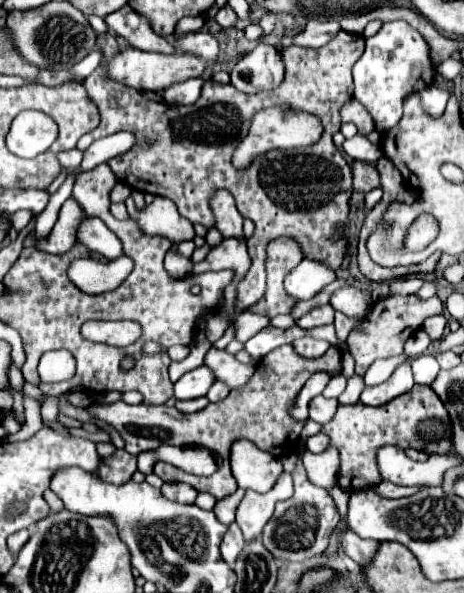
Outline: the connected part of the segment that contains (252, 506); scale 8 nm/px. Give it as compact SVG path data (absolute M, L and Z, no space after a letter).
M285 472L277 480L277 484L265 494L247 490L245 498L241 500L241 504L237 508L237 524L243 532L243 538L247 542L259 538L267 520L271 520L271 516L273 516L275 504L281 500L287 500L291 496L293 496L293 482L291 482L291 476Z

